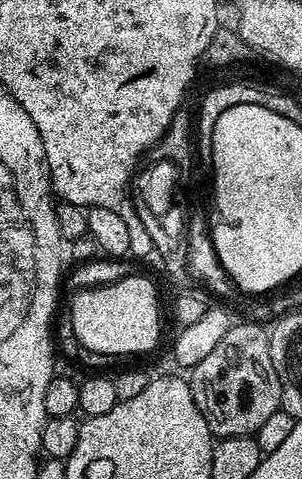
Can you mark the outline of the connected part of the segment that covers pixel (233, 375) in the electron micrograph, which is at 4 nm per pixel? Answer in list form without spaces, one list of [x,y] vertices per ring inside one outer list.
[[[233,323],[232,328],[226,330],[226,338],[218,342],[217,348],[207,358],[202,358],[196,368],[191,369],[190,383],[194,402],[198,402],[198,410],[204,412],[213,437],[253,435],[262,426],[262,422],[270,418],[270,414],[281,411],[280,379],[270,358],[269,335],[269,329],[260,324]]]

